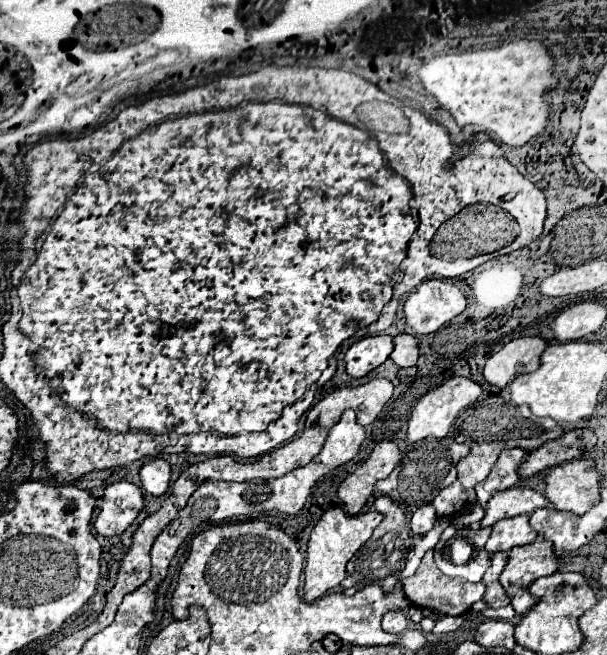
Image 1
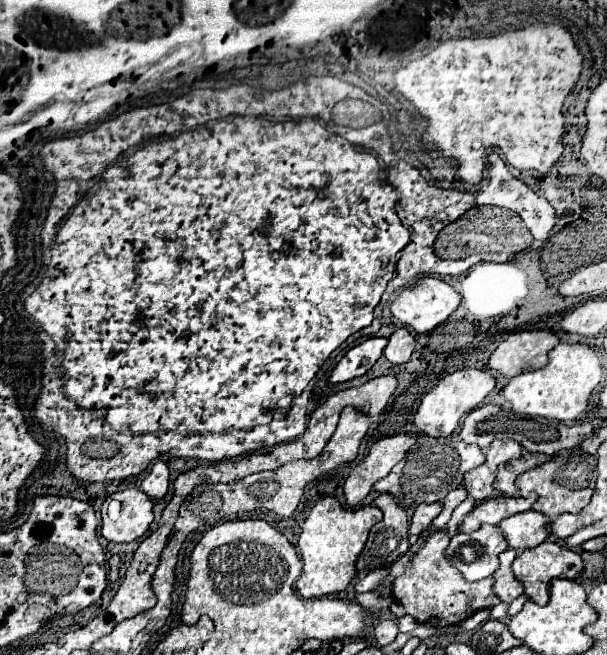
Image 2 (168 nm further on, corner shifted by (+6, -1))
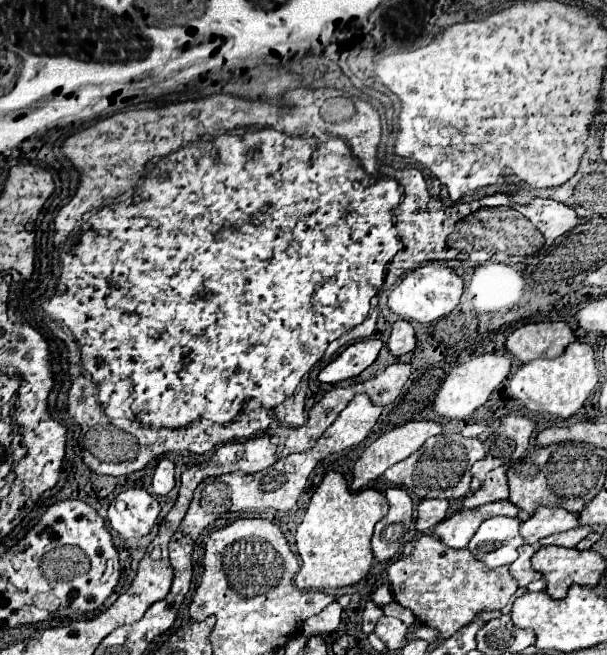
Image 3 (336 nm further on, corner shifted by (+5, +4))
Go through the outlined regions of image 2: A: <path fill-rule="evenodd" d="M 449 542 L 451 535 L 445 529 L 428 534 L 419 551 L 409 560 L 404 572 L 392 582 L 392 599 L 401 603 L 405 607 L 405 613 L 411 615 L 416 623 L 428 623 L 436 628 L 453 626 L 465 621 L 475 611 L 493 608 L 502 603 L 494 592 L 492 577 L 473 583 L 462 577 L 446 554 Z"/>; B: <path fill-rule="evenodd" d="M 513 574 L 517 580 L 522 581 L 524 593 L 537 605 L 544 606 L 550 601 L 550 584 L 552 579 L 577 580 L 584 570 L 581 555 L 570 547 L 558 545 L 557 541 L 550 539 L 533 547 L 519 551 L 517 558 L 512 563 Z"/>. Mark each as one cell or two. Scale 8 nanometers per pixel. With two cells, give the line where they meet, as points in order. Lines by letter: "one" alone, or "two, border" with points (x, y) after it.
A: one
B: one

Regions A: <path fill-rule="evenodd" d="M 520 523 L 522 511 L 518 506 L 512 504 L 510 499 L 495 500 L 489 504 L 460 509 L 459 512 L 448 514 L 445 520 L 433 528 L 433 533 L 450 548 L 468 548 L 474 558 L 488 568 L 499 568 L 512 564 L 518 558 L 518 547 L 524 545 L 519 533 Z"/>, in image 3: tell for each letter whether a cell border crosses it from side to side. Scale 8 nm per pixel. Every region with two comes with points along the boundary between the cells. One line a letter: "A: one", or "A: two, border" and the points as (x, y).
A: two, border (521, 516), (493, 515), (489, 517), (473, 533), (467, 542), (467, 547)

